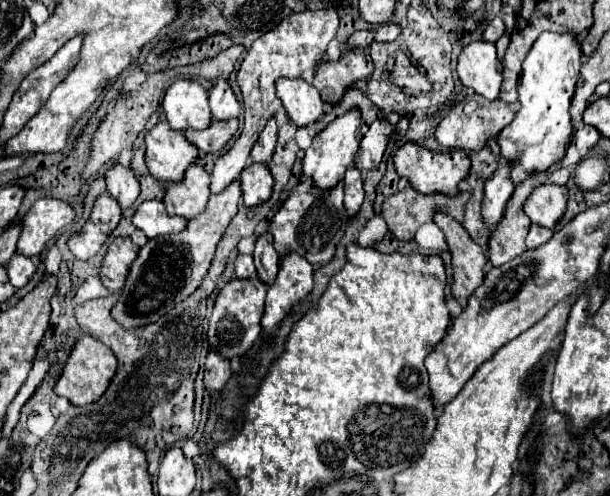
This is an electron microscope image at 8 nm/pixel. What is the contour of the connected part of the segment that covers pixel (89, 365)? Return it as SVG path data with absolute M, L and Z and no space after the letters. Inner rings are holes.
M82 335L76 341L76 347L70 353L70 359L66 361L66 367L62 371L62 377L58 379L54 391L60 397L66 397L72 405L90 405L96 403L108 389L110 381L114 379L118 369L118 361L114 353L100 341L96 341L90 335Z

